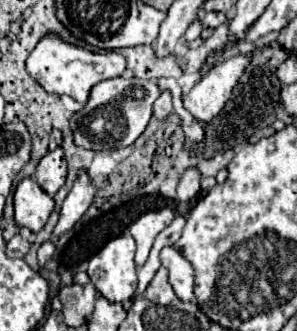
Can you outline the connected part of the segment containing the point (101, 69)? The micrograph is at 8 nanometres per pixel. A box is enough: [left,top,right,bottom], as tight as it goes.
[26,35,126,103]

